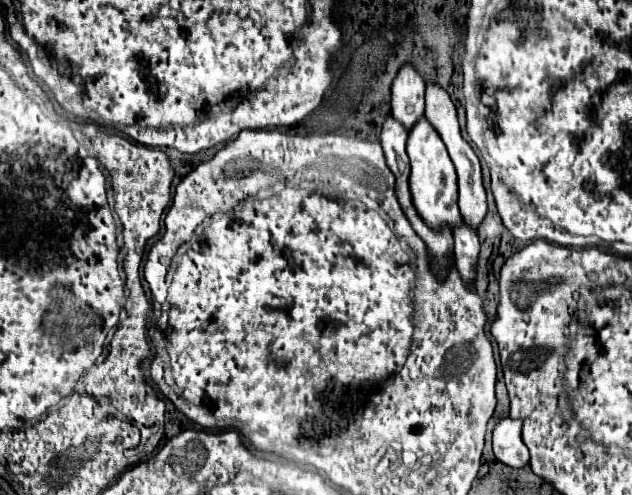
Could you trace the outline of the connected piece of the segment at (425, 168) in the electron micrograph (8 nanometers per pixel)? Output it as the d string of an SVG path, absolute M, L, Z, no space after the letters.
M425 116L409 130L409 138L407 138L407 154L411 160L411 196L413 196L413 204L419 212L419 216L423 216L423 220L431 226L443 226L449 224L451 228L455 224L461 222L461 214L457 208L457 176L455 176L455 168L453 162L449 160L449 154L445 152L445 144L439 138L437 130L429 124L429 120L425 120Z

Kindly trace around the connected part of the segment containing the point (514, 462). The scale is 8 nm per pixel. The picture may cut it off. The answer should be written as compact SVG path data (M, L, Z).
M505 416L495 424L493 452L499 462L511 468L523 468L529 462L529 450L521 440L521 420Z

